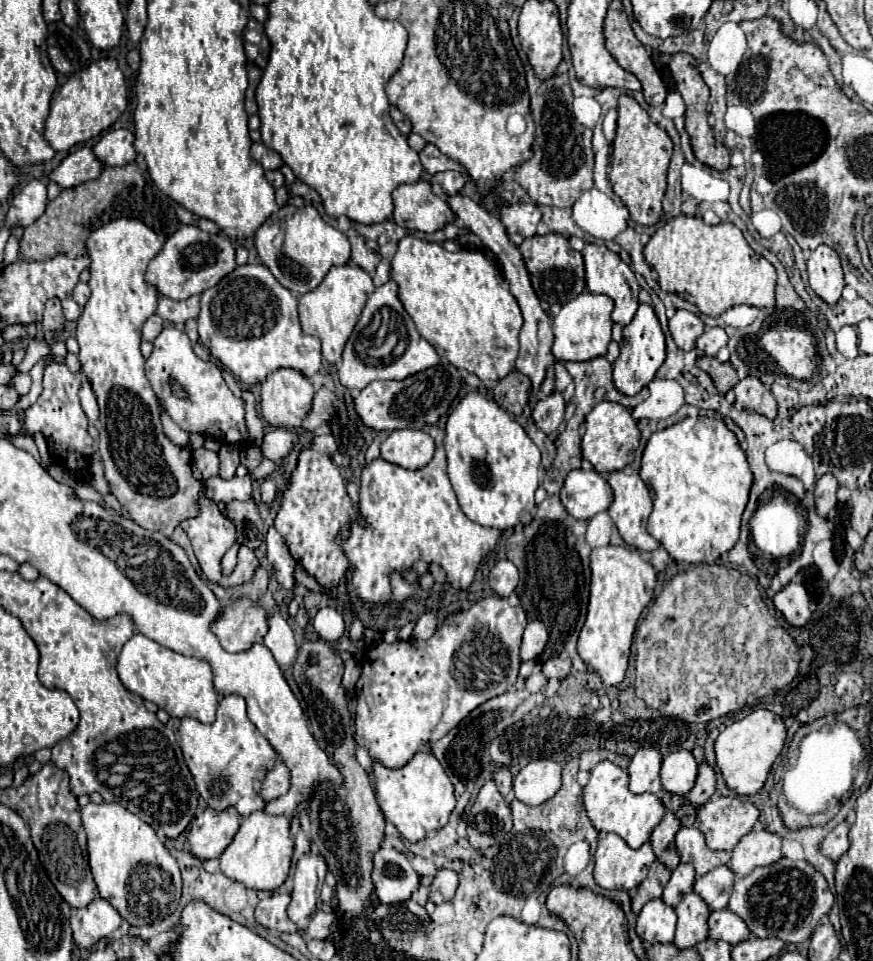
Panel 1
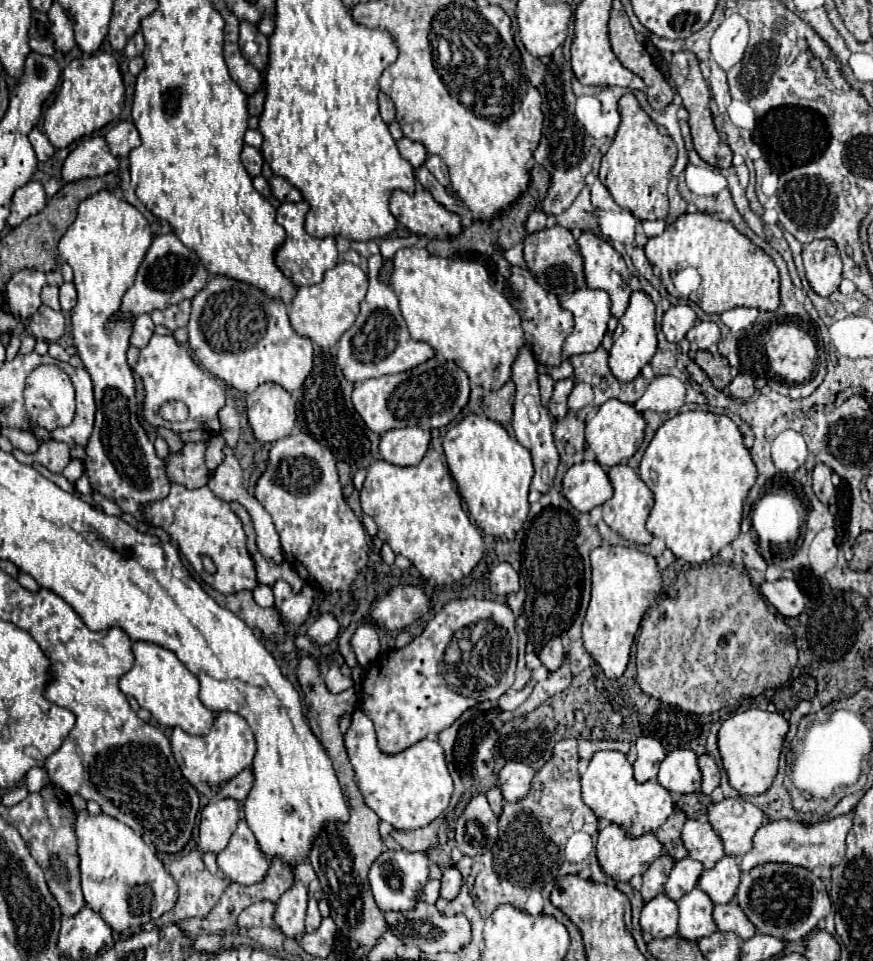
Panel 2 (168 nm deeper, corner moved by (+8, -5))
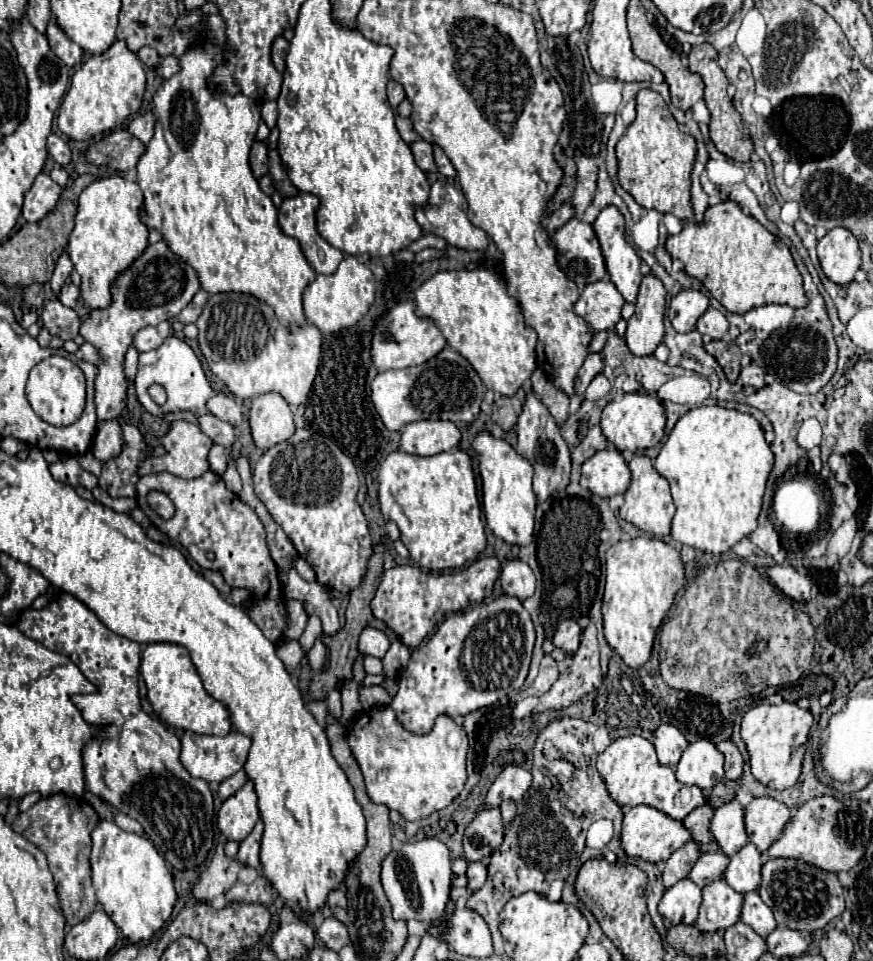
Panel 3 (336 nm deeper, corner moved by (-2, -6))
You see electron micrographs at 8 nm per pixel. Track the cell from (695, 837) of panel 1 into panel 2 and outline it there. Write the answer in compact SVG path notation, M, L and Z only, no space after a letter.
M688 820L682 830L682 840L688 856L712 868L724 856L724 844L708 820Z

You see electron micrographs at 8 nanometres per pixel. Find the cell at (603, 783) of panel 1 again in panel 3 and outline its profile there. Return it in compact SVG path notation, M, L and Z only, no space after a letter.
M630 735L620 737L608 745L604 753L598 755L598 773L604 779L604 785L610 793L610 797L620 807L638 807L648 805L654 807L668 817L682 821L690 811L704 805L704 791L694 785L684 785L676 779L674 767L662 767L656 759L656 751L652 741Z

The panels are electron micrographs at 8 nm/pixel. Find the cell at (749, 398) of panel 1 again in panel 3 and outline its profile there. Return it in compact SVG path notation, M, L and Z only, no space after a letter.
M746 365L740 373L740 379L746 387L754 387L756 391L766 385L764 383L764 371L762 371L762 367L756 367L756 365Z

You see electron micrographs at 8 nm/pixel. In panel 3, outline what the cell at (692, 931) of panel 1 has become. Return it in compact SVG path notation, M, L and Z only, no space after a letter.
M724 879L708 883L702 889L702 905L694 923L702 933L722 931L738 921L742 907L742 895L726 885Z

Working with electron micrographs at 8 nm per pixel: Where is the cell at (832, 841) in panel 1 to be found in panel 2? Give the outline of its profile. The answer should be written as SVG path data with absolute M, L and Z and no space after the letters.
M848 814L822 820L816 824L804 824L798 820L786 820L786 818L766 822L756 832L752 850L740 858L740 868L742 872L748 872L758 864L768 864L768 862L784 862L784 864L804 866L808 870L816 866L838 866L844 858L844 850L846 850L844 840L850 828L852 828L852 818Z

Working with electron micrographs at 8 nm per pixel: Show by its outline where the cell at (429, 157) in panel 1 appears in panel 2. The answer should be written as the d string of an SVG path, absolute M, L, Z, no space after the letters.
M402 136L396 144L398 144L398 150L400 150L402 158L404 158L404 160L408 160L414 168L418 168L420 164L424 164L424 162L426 162L428 152L426 152L426 148L424 148L420 142L412 142L410 138Z

